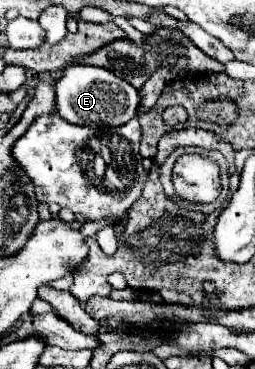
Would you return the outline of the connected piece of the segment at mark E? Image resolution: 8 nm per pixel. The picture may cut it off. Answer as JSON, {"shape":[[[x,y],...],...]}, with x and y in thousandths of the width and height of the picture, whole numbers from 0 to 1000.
{"shape":[[[271,176],[247,187],[239,214],[216,225],[216,274],[224,306],[286,333],[325,344],[467,344],[514,328],[537,306],[545,247],[506,230],[490,214],[443,203],[435,192],[373,176]]]}

